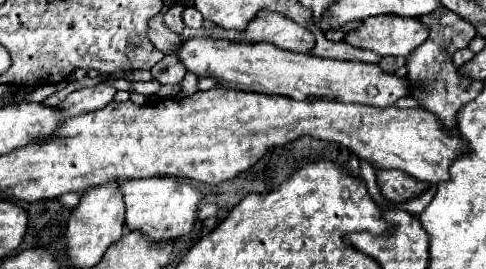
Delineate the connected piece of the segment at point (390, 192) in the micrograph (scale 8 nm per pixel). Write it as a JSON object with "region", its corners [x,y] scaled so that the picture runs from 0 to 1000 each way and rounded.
{"region":[[[813,628],[776,636],[776,688],[784,695],[788,732],[809,755],[837,755],[842,740],[854,740],[883,703],[883,680],[846,665],[846,651]]]}

